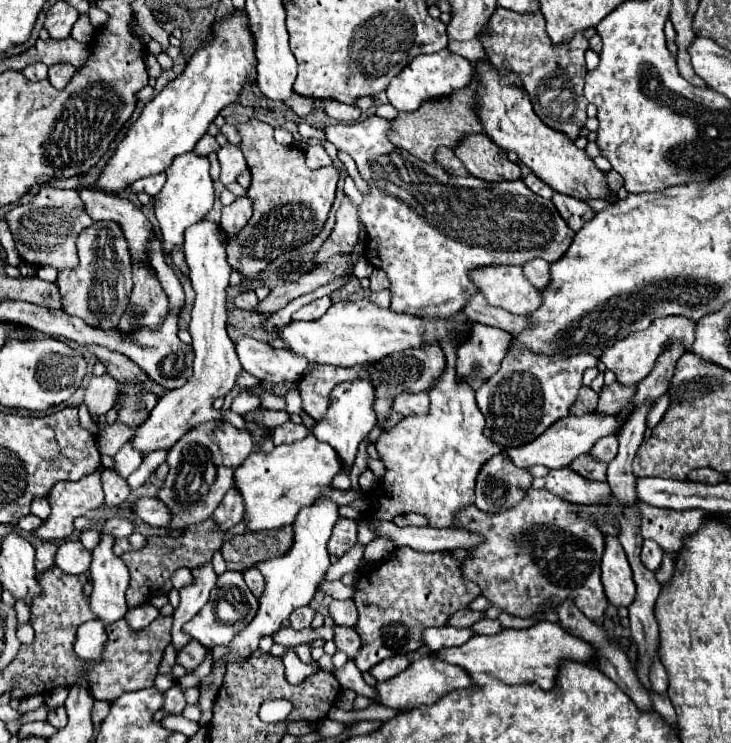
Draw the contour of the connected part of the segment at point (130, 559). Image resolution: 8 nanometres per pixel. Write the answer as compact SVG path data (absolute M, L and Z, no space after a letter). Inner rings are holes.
M204 520L196 526L186 528L180 536L152 536L152 538L148 538L146 548L142 548L138 552L124 554L122 560L130 570L130 586L126 590L128 608L140 606L154 596L168 594L172 590L170 576L174 570L178 570L182 566L196 568L200 564L212 562L212 554L216 550L220 550L220 546L222 546L222 536L224 536L224 532L218 530L212 520Z

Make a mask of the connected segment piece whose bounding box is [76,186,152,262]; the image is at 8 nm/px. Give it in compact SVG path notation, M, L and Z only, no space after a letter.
M80 186L76 190L80 200L84 202L84 210L92 220L114 220L122 226L124 236L128 240L132 258L138 262L148 262L148 240L152 236L152 228L148 218L142 214L138 206L118 194L106 194L96 188Z

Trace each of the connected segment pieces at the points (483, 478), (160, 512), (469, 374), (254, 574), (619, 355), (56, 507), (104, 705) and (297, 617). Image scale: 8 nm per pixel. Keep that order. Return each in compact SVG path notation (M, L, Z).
M506 454L492 456L476 480L476 508L488 514L510 510L532 486L532 474L508 462Z
M140 498L134 502L132 512L150 526L164 526L164 522L170 520L170 512L158 498Z
M472 324L468 336L456 348L456 380L478 390L498 372L512 338L508 332L484 324Z
M256 568L246 570L246 572L244 572L244 580L246 580L250 592L252 592L256 598L260 598L260 596L264 594L264 576L260 574L260 570L256 570Z
M658 318L652 322L652 326L640 334L630 334L628 338L624 338L624 342L616 342L616 346L608 348L600 360L602 364L612 370L616 374L616 380L622 384L622 386L636 386L642 378L646 378L654 364L656 364L656 358L668 348L672 346L674 342L680 342L684 346L686 352L692 350L692 342L694 342L694 332L696 332L696 324L688 318Z
M102 468L94 470L92 474L84 476L78 482L58 482L48 494L48 502L50 502L52 514L48 516L48 520L42 522L42 526L38 530L34 530L34 536L40 538L40 540L66 540L74 532L74 520L78 516L84 516L84 514L100 508L104 504L100 472L102 472Z
M94 702L94 708L92 708L92 722L94 726L98 726L110 712L110 704L108 702Z
M310 606L298 608L298 610L294 610L292 616L290 616L290 626L292 626L294 630L304 630L304 628L308 628L308 626L312 624L314 616L316 616L316 612L314 612Z

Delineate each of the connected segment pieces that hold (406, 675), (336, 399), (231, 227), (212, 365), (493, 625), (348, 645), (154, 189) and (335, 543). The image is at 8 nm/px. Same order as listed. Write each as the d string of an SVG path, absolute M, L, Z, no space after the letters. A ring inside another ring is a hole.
M422 656L422 658L414 660L404 672L394 676L392 680L380 682L376 688L378 688L378 694L380 694L384 706L398 708L398 710L412 710L412 708L418 708L424 704L434 704L452 690L470 688L470 686L474 686L474 682L472 682L472 678L468 678L468 674L464 674L464 670L460 670L460 666L440 662L438 658Z
M356 380L356 382L344 382L338 384L330 394L330 406L328 414L322 422L318 422L312 430L312 434L320 440L330 444L336 454L340 454L340 460L346 464L344 470L338 474L336 480L332 480L334 490L348 490L350 488L350 468L354 464L356 452L360 442L368 436L368 432L376 426L376 414L374 414L374 386L368 380Z
M242 196L234 204L222 208L220 226L224 228L228 238L236 238L238 232L248 224L250 216L252 216L252 200L248 196Z
M208 220L190 226L184 234L184 254L190 268L188 278L196 292L196 302L188 328L194 350L194 374L182 388L166 392L158 400L148 420L138 428L132 444L142 454L162 448L168 450L188 432L188 426L200 426L204 422L218 420L220 412L212 408L212 402L216 398L224 398L234 388L242 372L240 360L236 358L236 346L226 332L226 288L230 286L232 268L226 262L224 244L226 242L222 238L222 228Z
M484 618L484 620L476 622L476 624L472 626L472 630L474 630L476 634L498 634L498 632L502 630L502 624L500 624L498 620L490 620L490 618Z
M334 626L336 636L334 642L338 646L340 652L344 652L348 656L348 660L356 658L356 650L360 650L360 636L356 634L354 628L342 628L342 626Z
M164 172L156 174L156 176L148 176L148 178L140 178L132 184L132 192L146 192L150 196L156 196L160 192L160 188L164 186Z
M340 518L332 530L330 540L328 540L328 552L336 554L336 556L344 556L354 544L356 544L354 520Z

